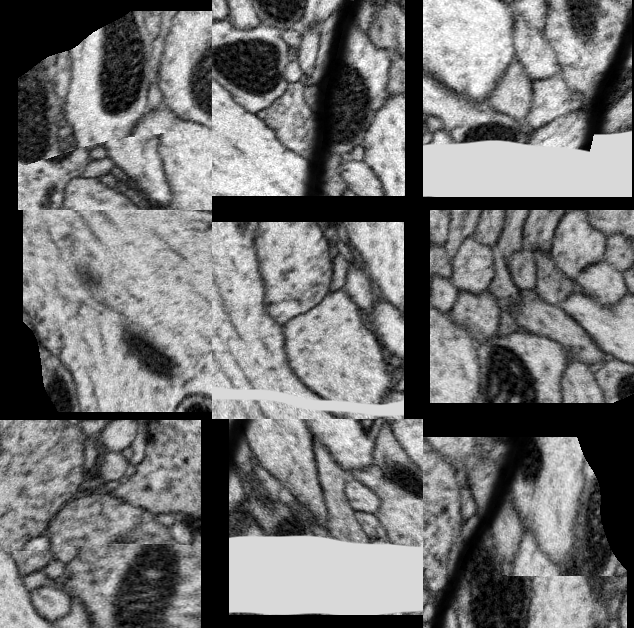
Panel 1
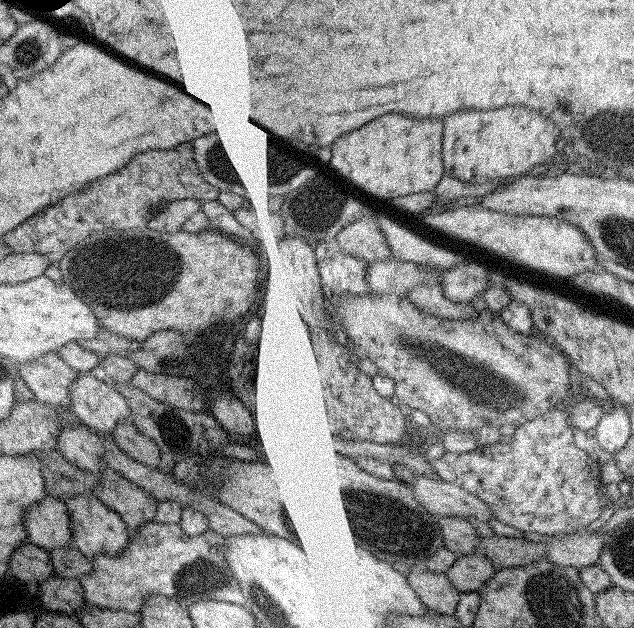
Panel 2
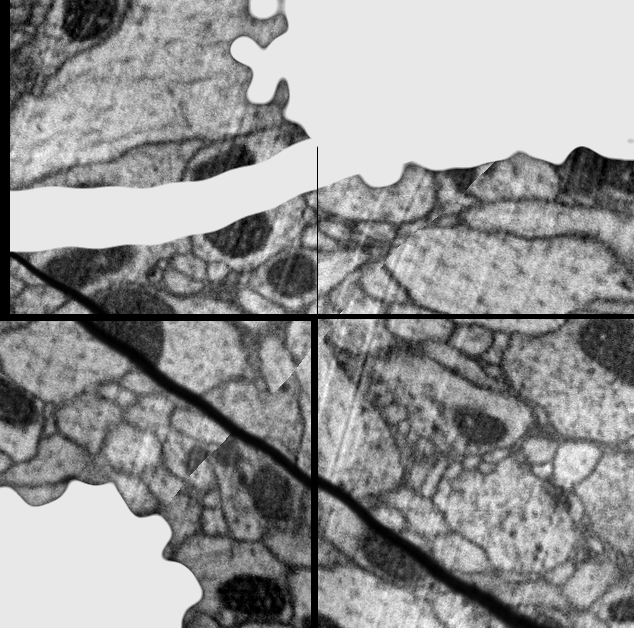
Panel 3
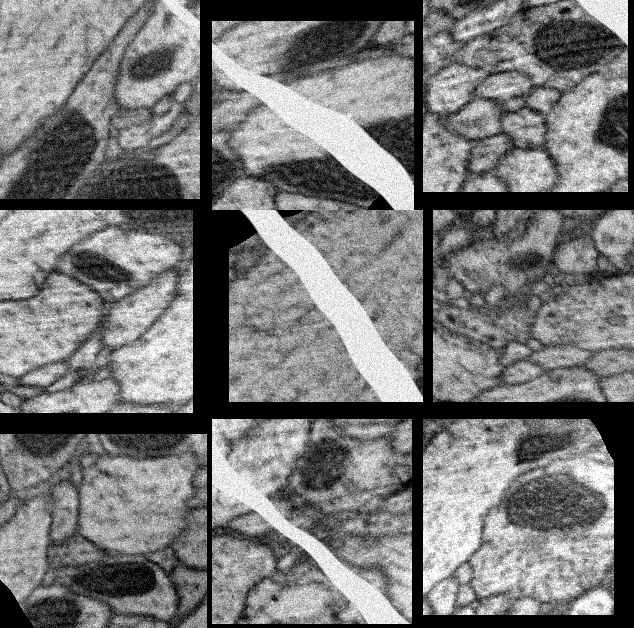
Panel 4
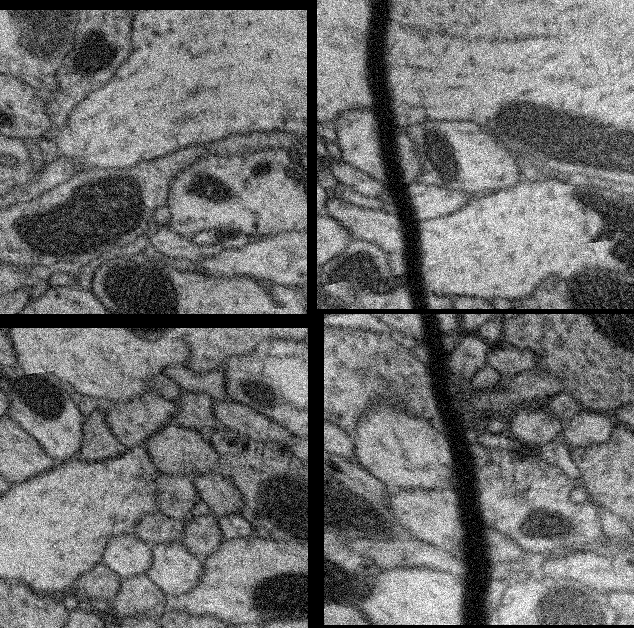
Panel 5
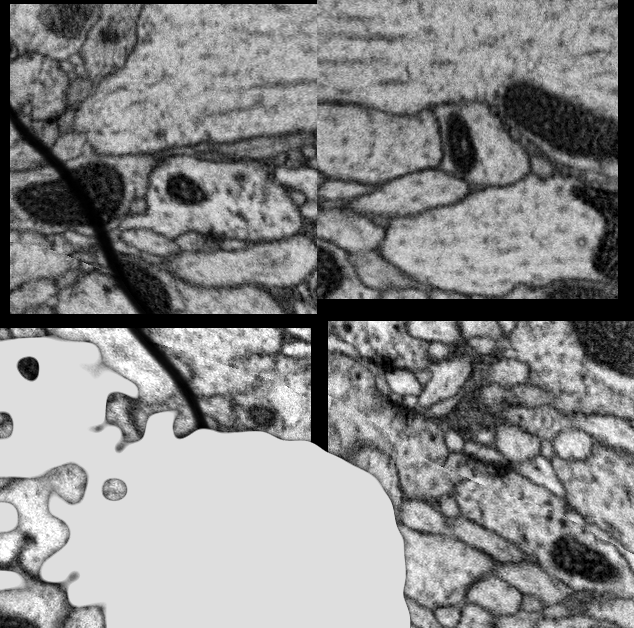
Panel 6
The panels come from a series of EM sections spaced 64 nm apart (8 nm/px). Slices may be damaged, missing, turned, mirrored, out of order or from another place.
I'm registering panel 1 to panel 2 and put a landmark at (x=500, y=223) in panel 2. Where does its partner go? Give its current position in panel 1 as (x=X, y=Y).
(x=185, y=186)

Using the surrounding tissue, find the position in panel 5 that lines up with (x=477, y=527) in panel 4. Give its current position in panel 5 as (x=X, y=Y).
(x=532, y=277)

